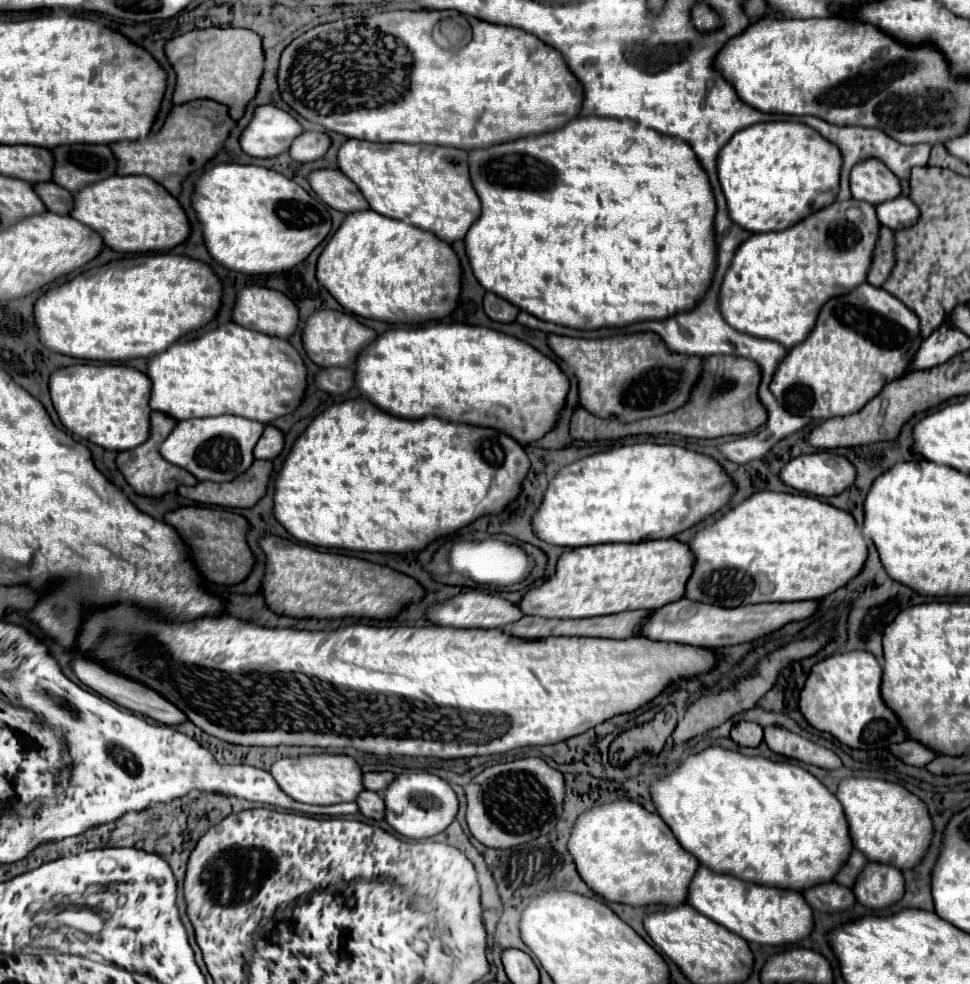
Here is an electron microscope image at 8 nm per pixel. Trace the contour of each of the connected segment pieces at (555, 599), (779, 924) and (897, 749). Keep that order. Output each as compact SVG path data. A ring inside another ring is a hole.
M676 539L576 547L558 557L554 575L540 587L532 587L518 607L524 615L544 619L582 619L636 609L652 611L684 597L688 577L690 551L686 551L686 543Z
M704 865L698 867L690 881L686 903L708 919L724 925L746 941L762 945L784 945L806 937L812 929L812 909L802 893L780 887L766 887L758 883L744 883L742 879L726 873L716 873Z
M906 741L906 743L898 743L890 749L898 759L902 759L904 763L908 765L914 765L914 767L926 767L926 763L934 761L938 757L938 753L930 751L930 747L918 743L918 741Z

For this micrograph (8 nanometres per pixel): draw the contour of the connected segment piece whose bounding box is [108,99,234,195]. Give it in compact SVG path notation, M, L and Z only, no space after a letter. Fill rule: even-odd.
M196 99L170 109L164 125L158 133L150 133L138 141L110 143L114 157L118 157L118 175L146 175L162 185L168 193L178 195L180 183L186 175L200 169L222 147L234 121L228 117L226 107L210 99Z

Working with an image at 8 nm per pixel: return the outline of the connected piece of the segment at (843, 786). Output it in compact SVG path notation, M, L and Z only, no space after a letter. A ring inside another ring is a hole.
M844 777L844 779L840 779L834 795L838 797L838 801L844 807L852 845L858 851L862 851L868 861L890 863L898 869L914 867L920 861L920 857L924 855L924 851L928 849L930 839L932 839L932 821L930 821L926 805L916 795L906 791L902 785L888 783L884 779L874 779L874 777Z

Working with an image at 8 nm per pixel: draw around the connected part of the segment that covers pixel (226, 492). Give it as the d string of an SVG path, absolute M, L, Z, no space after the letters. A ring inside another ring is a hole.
M254 461L248 471L244 471L238 479L228 483L212 483L200 481L194 487L178 487L178 493L190 501L202 505L220 505L220 507L252 507L264 493L270 479L272 463L270 461Z

